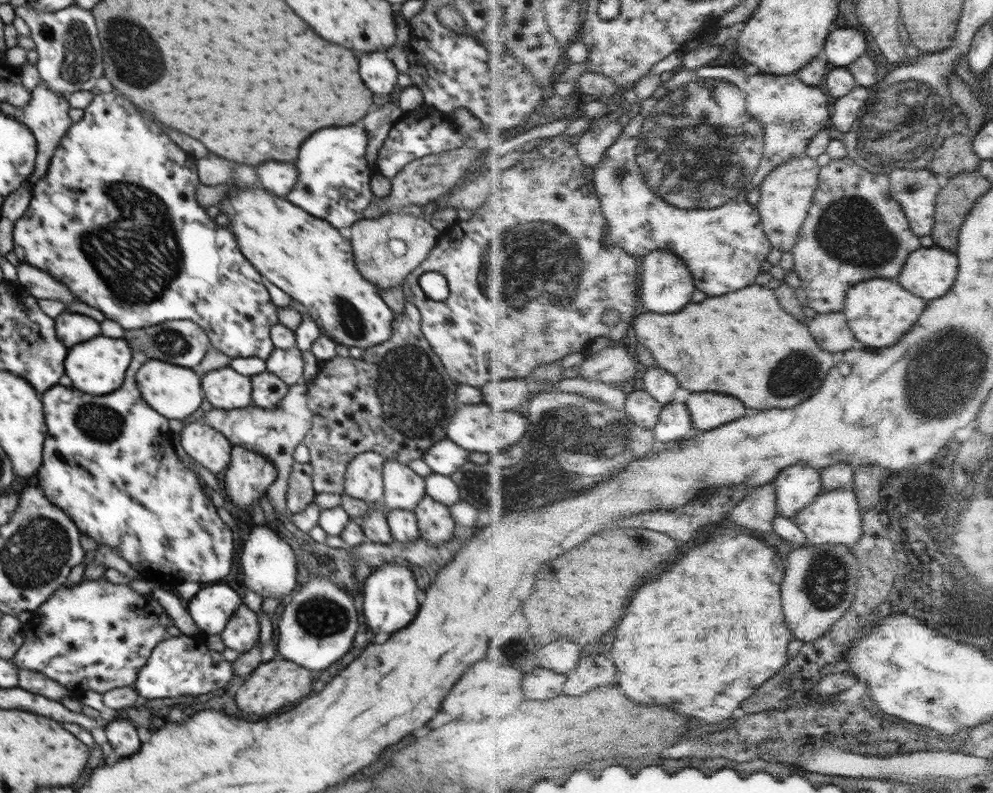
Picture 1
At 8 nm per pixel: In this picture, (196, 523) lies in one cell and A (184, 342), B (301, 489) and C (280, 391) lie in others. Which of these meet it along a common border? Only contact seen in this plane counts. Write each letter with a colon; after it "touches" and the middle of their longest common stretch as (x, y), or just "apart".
A: touches (142, 350)
B: apart
C: apart

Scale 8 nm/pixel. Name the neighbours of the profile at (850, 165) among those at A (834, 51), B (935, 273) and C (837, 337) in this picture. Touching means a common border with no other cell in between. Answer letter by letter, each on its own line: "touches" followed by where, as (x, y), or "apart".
A: apart
B: touches (908, 260)
C: touches (830, 312)

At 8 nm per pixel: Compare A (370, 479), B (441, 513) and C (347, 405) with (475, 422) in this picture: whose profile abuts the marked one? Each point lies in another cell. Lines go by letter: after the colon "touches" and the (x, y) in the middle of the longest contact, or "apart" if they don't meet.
A: apart
B: apart
C: touches (449, 421)

